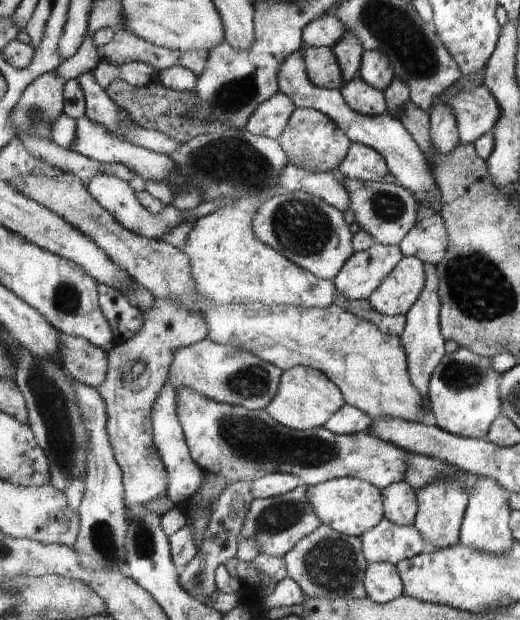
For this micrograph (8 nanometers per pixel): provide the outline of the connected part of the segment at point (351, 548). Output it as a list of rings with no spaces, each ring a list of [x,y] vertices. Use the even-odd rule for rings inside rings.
[[[323,523],[319,530],[303,538],[284,558],[288,576],[298,584],[304,595],[327,598],[333,602],[368,597],[365,580],[369,562],[363,552],[361,537],[347,536]]]

